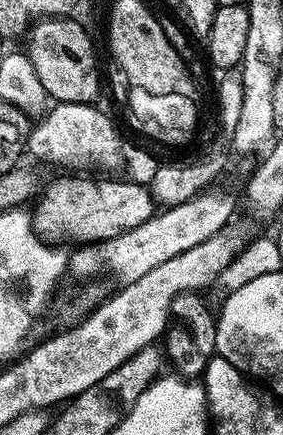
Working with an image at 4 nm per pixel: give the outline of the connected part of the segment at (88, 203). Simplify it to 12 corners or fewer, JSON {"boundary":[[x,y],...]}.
{"boundary":[[58,175],[32,209],[50,243],[107,241],[156,212],[145,184]]}

